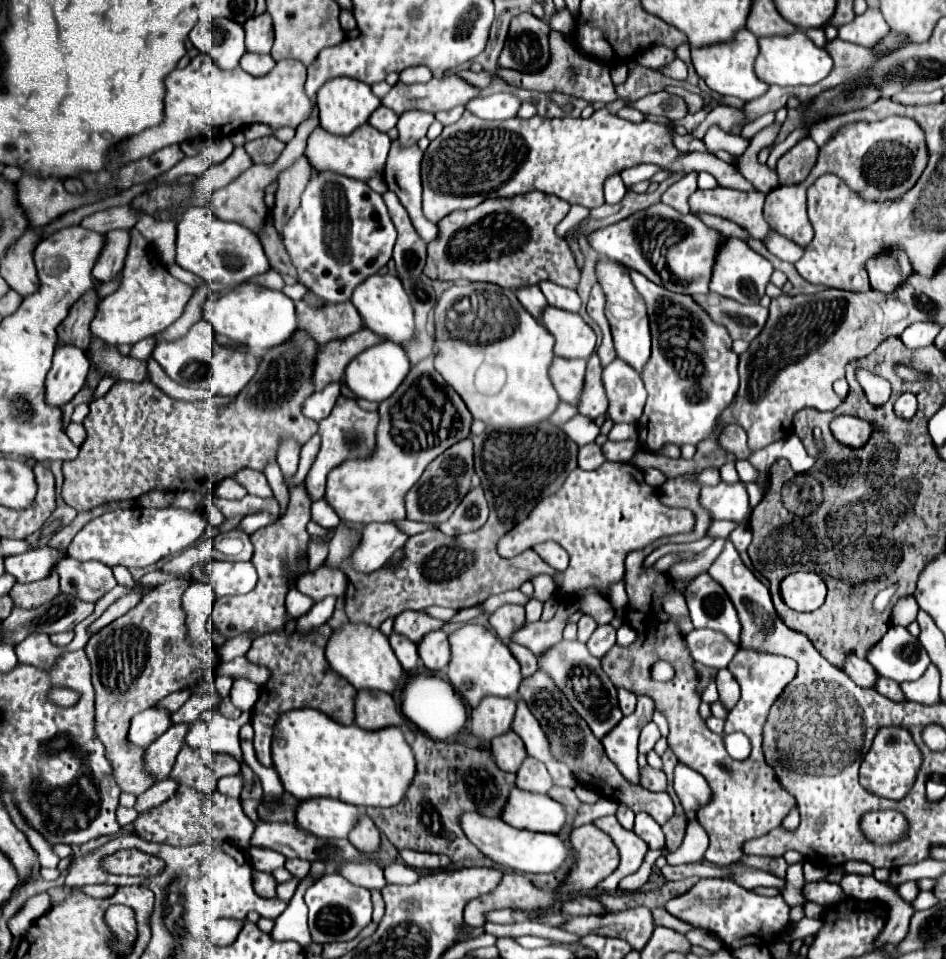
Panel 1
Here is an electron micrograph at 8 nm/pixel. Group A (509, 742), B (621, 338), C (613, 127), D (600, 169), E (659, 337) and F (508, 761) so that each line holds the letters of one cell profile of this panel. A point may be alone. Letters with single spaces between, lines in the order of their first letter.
A F
B
C D
E

